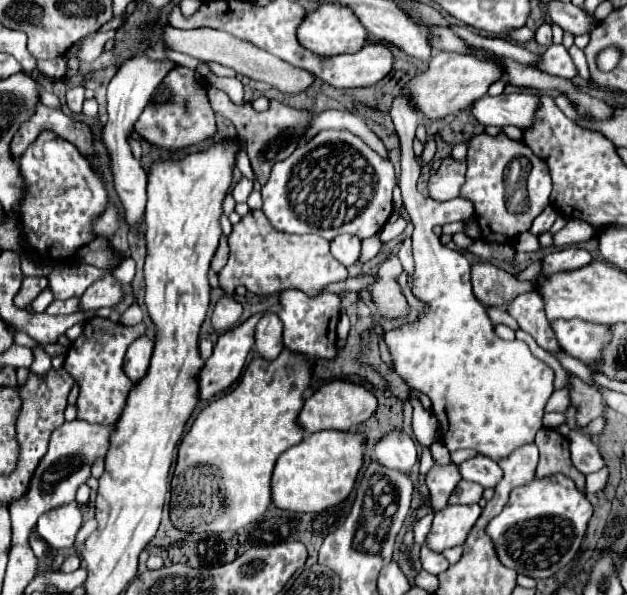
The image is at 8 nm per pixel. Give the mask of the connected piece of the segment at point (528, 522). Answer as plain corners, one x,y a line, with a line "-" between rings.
548,475
532,479
510,493
508,505
488,523
488,535
494,541
500,561
532,579
546,579
564,569
578,553
586,535
592,505
572,479
566,475

